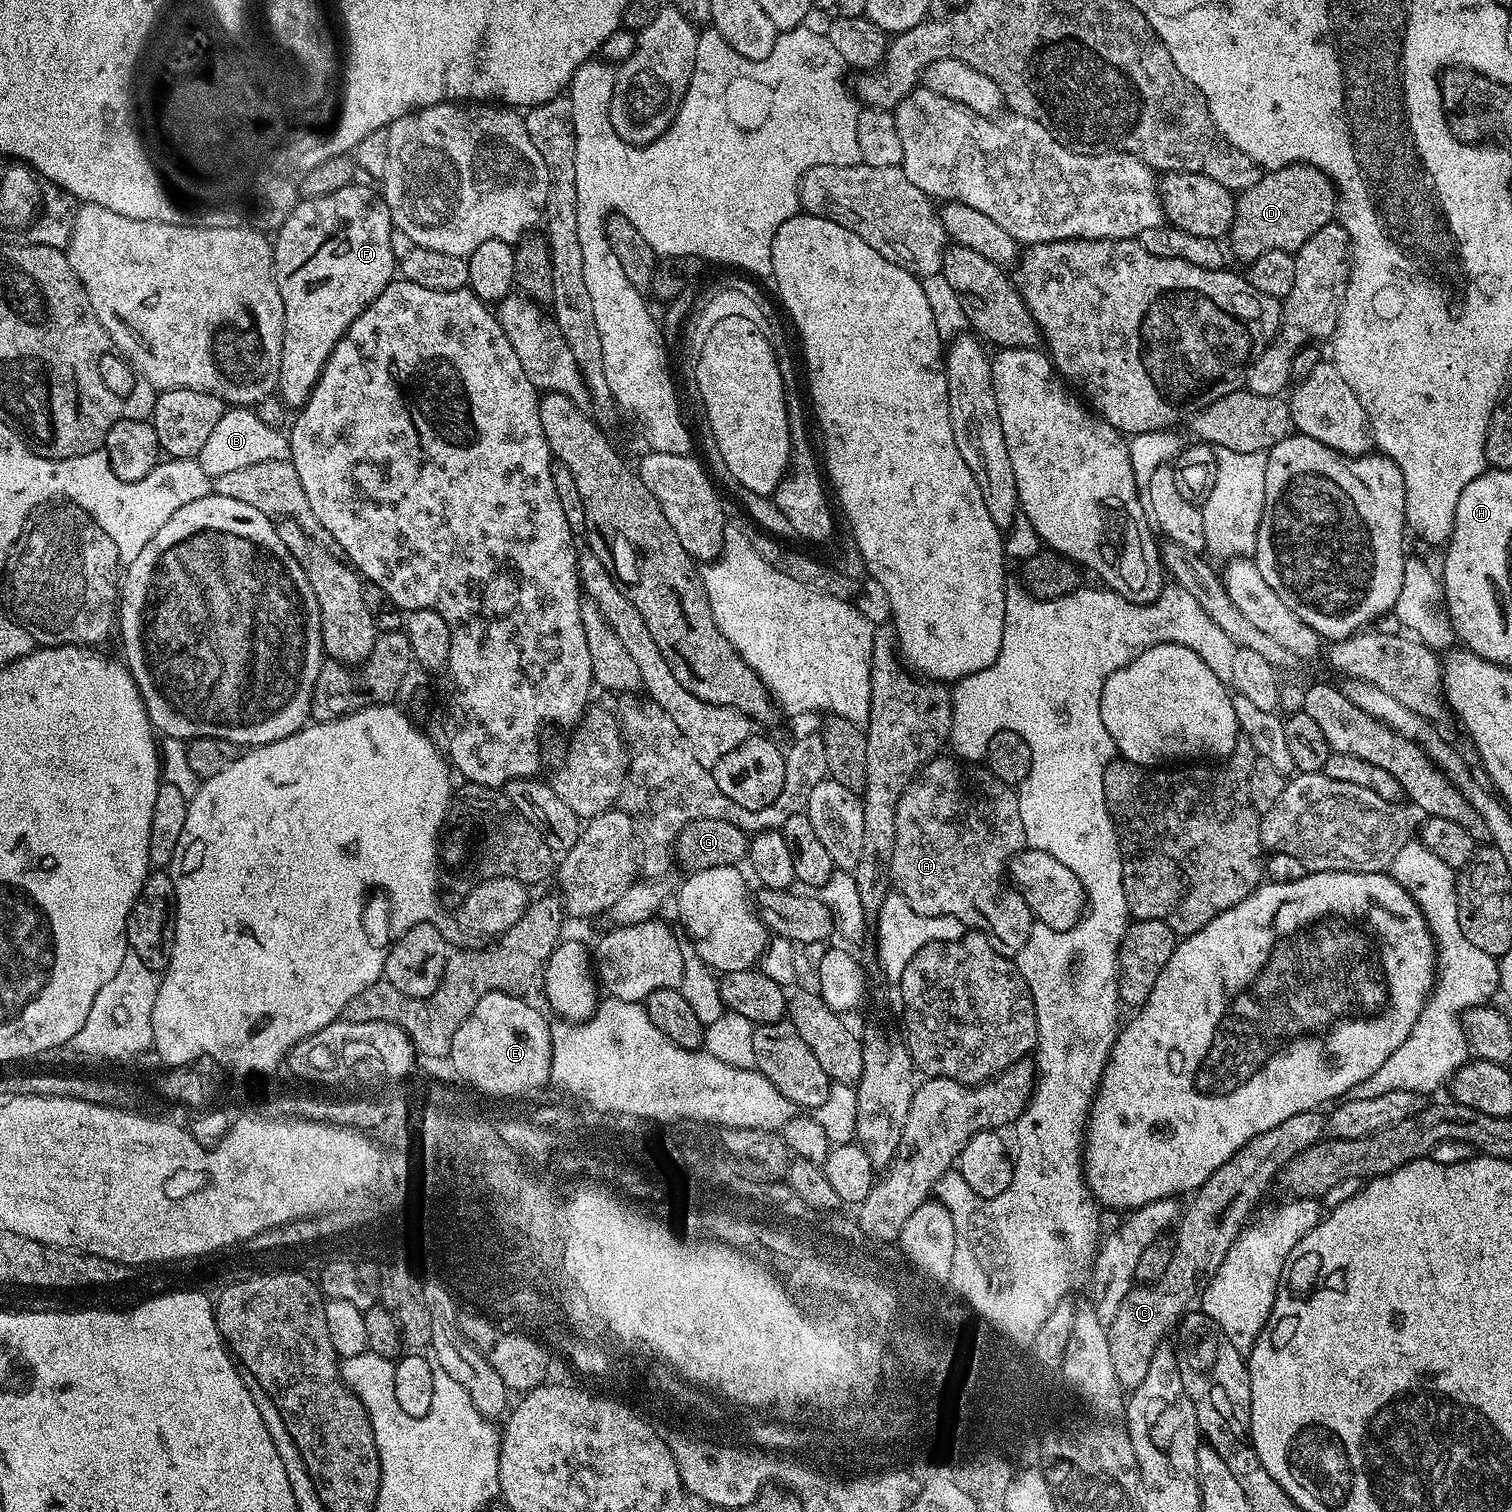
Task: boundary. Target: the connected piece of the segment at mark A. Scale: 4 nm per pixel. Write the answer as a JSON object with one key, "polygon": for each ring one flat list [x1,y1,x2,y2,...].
{"polygon":[[945,754,937,755,928,761,922,769,922,775,918,782,913,782,902,794,902,798,898,802,898,814,896,821,898,822,898,838,894,838,894,858,892,859,892,883,895,891,904,896,910,906,918,914,923,916,953,916,964,923,965,929,983,932,985,936,996,941,1005,949,1012,949,1013,952,1019,951,1024,947,1025,942,1030,938,1034,917,1030,906,1026,902,1026,898,1020,893,1020,889,1006,883,1006,873,1009,871,1012,859,1019,852,1024,851,1026,845,1024,842,1024,827,1022,826,1022,814,1018,810,1018,792,1015,787,1006,782,1002,782,1002,778,998,778,993,772,989,772,987,767,980,766,976,772,976,780,970,773,964,772,964,768,956,760,951,760]]}

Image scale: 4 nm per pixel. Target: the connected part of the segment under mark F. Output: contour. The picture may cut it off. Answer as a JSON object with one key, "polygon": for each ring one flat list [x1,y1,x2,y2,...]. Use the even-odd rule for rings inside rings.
{"polygon":[[353,182,342,186,342,190,334,190,334,194,301,199,296,209,290,214,290,218,286,218,286,222,274,234,272,270,276,274,278,294,282,294,282,306,284,307,284,337,282,338,282,362,280,363,278,396,281,396,292,407,292,410,299,410,304,407,304,403,308,401,308,395,314,390,314,386,334,350,334,346,338,346,338,342,344,337,346,330,350,330,352,323,374,303,378,298,378,294,382,294,382,290,386,290,386,286,392,283,398,272,398,259,394,256,394,251,391,250,390,246,390,234,394,227,390,210,386,206,383,195,377,189,375,192,374,189,367,188,366,185,360,183]]}

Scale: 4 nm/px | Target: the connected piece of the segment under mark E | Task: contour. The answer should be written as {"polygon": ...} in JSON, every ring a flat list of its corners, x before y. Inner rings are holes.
{"polygon":[[491,992,486,994,486,998,482,998,482,1002,478,1002,478,1006,474,1006,474,1010,470,1010,470,1018,466,1018,466,1022,462,1022,462,1026,458,1026,458,1034,454,1034,454,1042,452,1049,448,1051,447,1059,452,1060,452,1068,469,1084,472,1088,477,1088,480,1092,485,1092,488,1098,513,1098,521,1097,525,1093,532,1093,535,1090,545,1087,552,1079,552,1046,551,1046,551,1030,549,1021,544,1021,544,1016,532,1004,524,1001,523,995,511,996,505,992]]}

